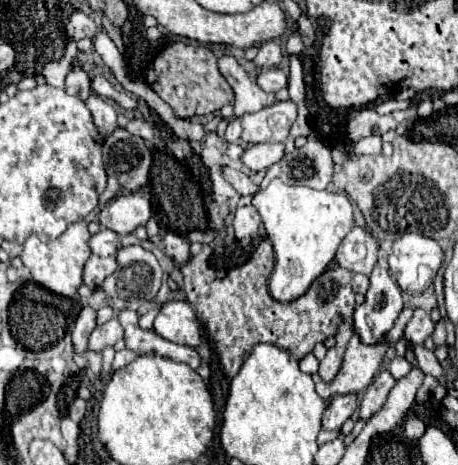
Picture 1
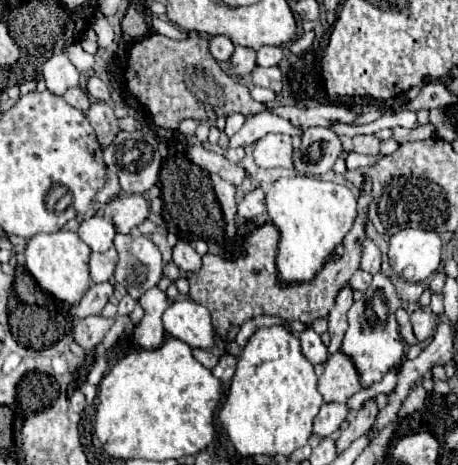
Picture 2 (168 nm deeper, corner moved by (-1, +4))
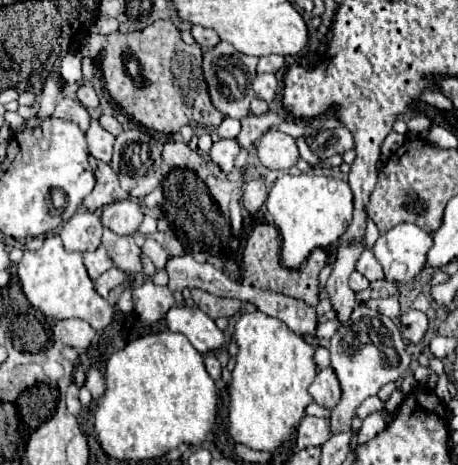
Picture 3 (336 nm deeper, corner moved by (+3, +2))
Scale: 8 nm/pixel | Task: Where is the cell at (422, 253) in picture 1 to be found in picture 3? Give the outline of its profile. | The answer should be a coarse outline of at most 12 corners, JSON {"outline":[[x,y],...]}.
{"outline":[[405,222],[383,232],[371,252],[385,279],[423,270],[431,234]]}

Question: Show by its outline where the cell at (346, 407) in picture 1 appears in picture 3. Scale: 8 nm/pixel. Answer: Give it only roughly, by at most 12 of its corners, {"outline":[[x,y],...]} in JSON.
{"outline":[[303,416],[298,449],[323,446],[331,438],[327,418]]}

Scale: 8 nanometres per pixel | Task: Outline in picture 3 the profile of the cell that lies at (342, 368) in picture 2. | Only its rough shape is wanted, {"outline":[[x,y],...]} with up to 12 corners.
{"outline":[[333,368],[317,372],[309,394],[331,410],[341,400]]}

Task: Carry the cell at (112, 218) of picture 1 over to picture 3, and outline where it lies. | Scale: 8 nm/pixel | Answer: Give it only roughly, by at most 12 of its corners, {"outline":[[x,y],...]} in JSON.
{"outline":[[139,200],[111,202],[101,222],[115,234],[133,234],[143,220]]}

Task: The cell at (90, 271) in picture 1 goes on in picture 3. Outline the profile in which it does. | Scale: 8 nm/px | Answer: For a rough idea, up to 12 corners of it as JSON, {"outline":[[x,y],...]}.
{"outline":[[103,246],[85,252],[83,262],[91,280],[113,266]]}

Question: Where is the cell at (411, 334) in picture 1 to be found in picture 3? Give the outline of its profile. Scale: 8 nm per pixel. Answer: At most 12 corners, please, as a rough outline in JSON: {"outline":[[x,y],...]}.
{"outline":[[409,308],[401,314],[401,334],[419,344],[429,326],[427,314]]}

